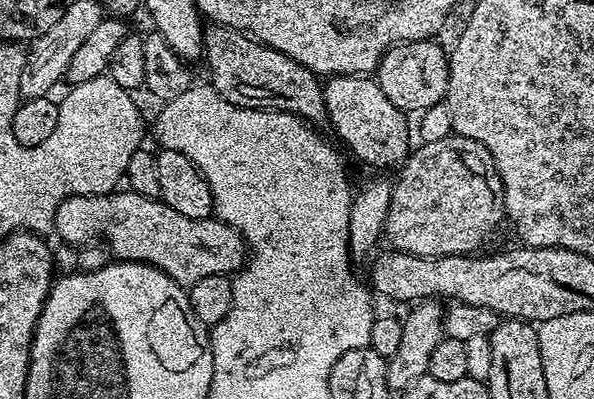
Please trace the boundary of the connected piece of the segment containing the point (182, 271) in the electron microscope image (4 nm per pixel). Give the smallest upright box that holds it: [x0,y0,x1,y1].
[53,189,247,289]

